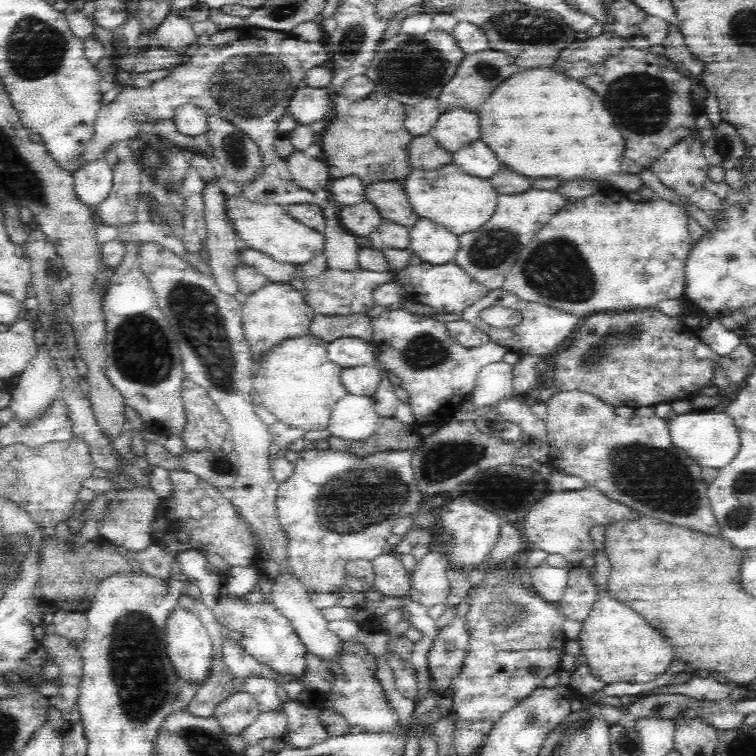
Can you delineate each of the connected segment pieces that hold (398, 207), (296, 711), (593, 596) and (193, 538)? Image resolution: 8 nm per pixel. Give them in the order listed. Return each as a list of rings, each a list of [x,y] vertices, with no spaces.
[[[374,182],[366,188],[366,201],[372,202],[382,219],[410,228],[419,216],[412,210],[398,182]]]
[[[284,700],[284,709],[288,713],[289,725],[282,738],[282,745],[289,748],[312,748],[328,738],[324,725],[318,721],[318,708],[305,707],[299,701]]]
[[[579,563],[571,565],[568,573],[568,588],[564,596],[556,602],[556,608],[564,618],[576,620],[582,624],[600,598],[602,584],[599,584],[594,568],[585,568]]]
[[[172,471],[171,477],[175,483],[175,496],[174,499],[162,501],[153,528],[153,538],[176,553],[176,556],[184,550],[200,549],[202,544],[206,544],[231,566],[253,565],[256,555],[248,527],[236,518],[236,511],[224,490],[204,482],[193,472]]]

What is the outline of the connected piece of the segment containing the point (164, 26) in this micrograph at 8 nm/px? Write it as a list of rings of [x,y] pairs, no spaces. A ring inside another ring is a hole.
[[[177,12],[166,14],[164,20],[154,30],[158,46],[172,50],[191,48],[196,41],[193,24],[189,18]]]

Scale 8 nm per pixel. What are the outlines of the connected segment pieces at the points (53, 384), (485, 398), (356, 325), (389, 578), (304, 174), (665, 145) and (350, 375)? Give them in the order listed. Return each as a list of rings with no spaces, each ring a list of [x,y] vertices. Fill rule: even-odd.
[[[46,342],[33,353],[12,393],[15,418],[30,421],[61,392],[61,374]]]
[[[504,361],[487,364],[476,379],[471,392],[477,409],[494,406],[497,401],[511,396],[513,365]]]
[[[316,315],[310,324],[309,332],[321,340],[332,340],[350,336],[366,341],[373,338],[373,319],[366,316],[323,316]]]
[[[392,550],[373,560],[375,570],[374,586],[384,596],[406,596],[411,589],[411,576],[402,565],[402,561],[395,558]]]
[[[295,150],[284,159],[292,180],[300,188],[316,193],[320,188],[326,188],[326,184],[330,182],[330,174],[326,170],[326,164],[320,162],[320,157],[309,157]]]
[[[614,32],[568,44],[552,70],[580,80],[602,98],[624,136],[624,156],[642,168],[650,168],[670,146],[696,130],[697,115],[690,94],[692,79],[678,72],[676,64],[666,56],[634,48]]]
[[[374,364],[343,368],[340,380],[348,394],[372,397],[382,380],[381,370]]]

